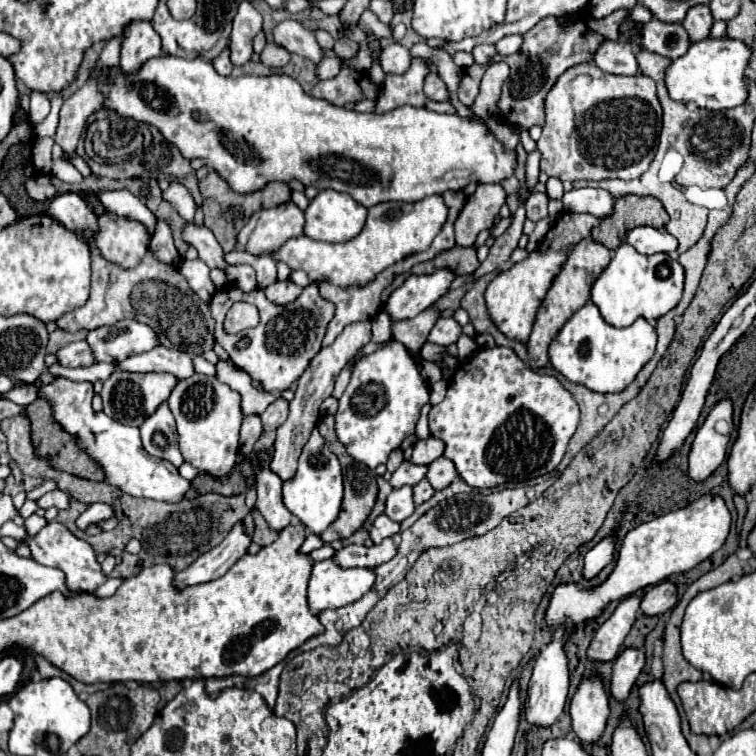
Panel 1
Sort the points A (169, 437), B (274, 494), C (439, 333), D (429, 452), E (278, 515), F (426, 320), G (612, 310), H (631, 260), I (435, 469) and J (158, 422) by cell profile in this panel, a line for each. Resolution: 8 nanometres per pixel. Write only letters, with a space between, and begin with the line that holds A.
A J
B E
C
D
F
G H
I

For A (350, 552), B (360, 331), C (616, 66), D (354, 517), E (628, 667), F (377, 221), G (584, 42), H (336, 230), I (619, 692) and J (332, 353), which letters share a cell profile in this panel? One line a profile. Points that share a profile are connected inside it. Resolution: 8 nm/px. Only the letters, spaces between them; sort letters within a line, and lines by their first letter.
A
B J
C
D
E I
F
G
H

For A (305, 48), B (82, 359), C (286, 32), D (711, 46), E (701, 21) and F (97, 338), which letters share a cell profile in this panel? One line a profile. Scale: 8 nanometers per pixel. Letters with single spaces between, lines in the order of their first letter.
A C
B
D
E
F

